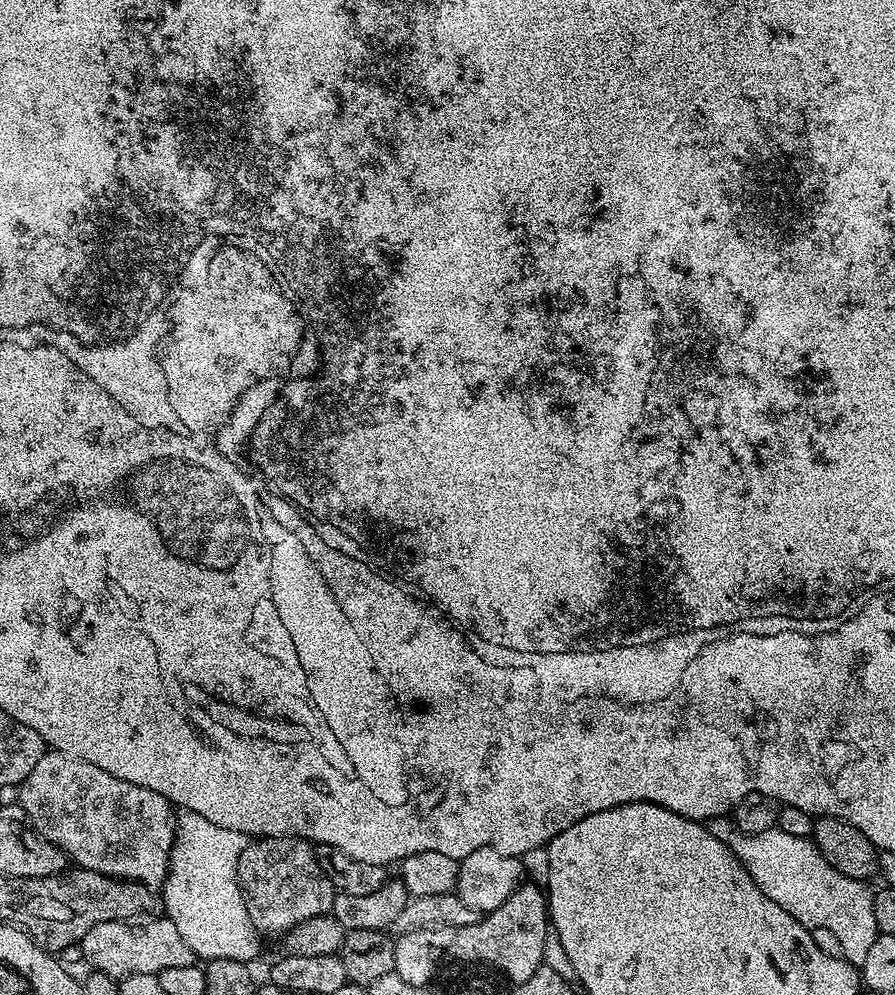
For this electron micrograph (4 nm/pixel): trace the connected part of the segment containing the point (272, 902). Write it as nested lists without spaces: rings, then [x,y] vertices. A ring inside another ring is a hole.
[[[297,836],[259,837],[251,841],[238,860],[238,882],[242,896],[246,900],[247,913],[250,914],[252,925],[262,934],[265,934],[264,932],[283,934],[302,921],[329,915],[336,895],[333,884],[317,860],[312,842]]]

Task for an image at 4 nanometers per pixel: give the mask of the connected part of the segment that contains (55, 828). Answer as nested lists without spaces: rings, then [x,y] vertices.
[[[51,750],[38,758],[34,770],[30,770],[28,777],[18,785],[18,792],[18,803],[24,809],[27,823],[55,848],[61,848],[75,867],[112,876],[116,880],[132,880],[153,890],[163,885],[176,837],[176,817],[174,806],[162,798],[162,794],[154,794],[154,790],[146,790],[146,786],[134,786],[134,782],[114,778],[114,774],[106,774],[106,770],[90,762]]]

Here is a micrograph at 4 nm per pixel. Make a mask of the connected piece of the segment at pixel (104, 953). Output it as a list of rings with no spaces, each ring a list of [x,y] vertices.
[[[160,914],[141,919],[139,922],[132,920],[98,922],[98,926],[91,928],[81,938],[79,946],[84,951],[85,961],[93,969],[115,978],[123,978],[130,974],[159,974],[162,970],[170,970],[170,966],[190,966],[197,963],[198,960],[197,956],[190,950],[190,946],[186,946],[182,934],[178,934],[178,926],[174,926],[174,922],[170,922]]]

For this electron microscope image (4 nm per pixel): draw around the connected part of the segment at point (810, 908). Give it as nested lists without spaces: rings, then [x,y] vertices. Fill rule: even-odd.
[[[727,815],[714,817],[713,820],[707,821],[706,826],[710,830],[710,834],[714,834],[714,838],[718,838],[718,842],[726,845],[736,855],[738,862],[742,862],[742,866],[750,874],[750,878],[754,878],[758,890],[762,890],[762,894],[766,894],[766,898],[770,898],[770,902],[778,902],[778,906],[782,906],[782,910],[786,910],[786,914],[790,914],[790,918],[794,918],[809,930],[818,926],[822,926],[825,930],[831,930],[842,942],[843,959],[857,966],[864,965],[866,954],[870,954],[870,946],[874,946],[878,935],[874,920],[874,902],[872,901],[874,892],[873,889],[868,889],[869,885],[865,881],[846,878],[846,874],[838,874],[838,870],[834,870],[834,866],[830,866],[830,862],[826,862],[826,858],[822,858],[815,843],[809,838],[786,834],[777,827],[762,830],[762,834],[751,836],[743,832]]]

